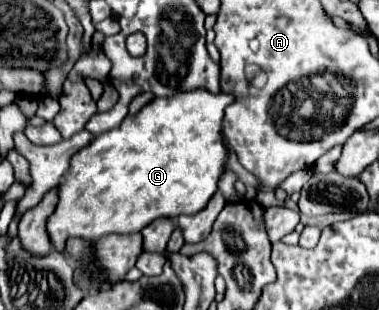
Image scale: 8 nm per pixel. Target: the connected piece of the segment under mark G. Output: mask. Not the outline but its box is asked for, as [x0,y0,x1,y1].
[47,87,235,251]

